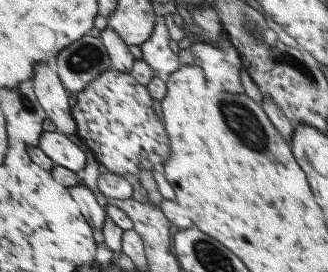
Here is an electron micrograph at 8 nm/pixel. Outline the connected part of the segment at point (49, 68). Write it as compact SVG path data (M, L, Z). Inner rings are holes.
M43 63L36 67L36 93L49 119L61 133L77 134L79 126L73 114L74 107L71 107L71 92L61 81L55 63Z

